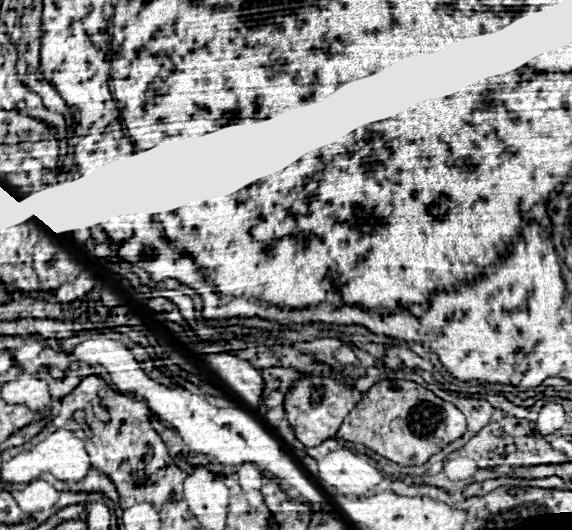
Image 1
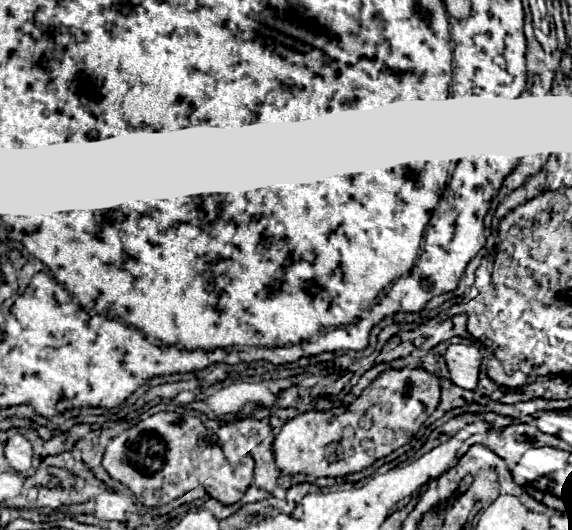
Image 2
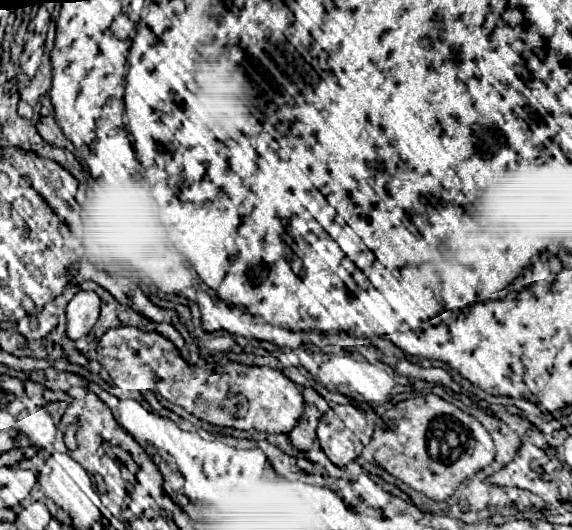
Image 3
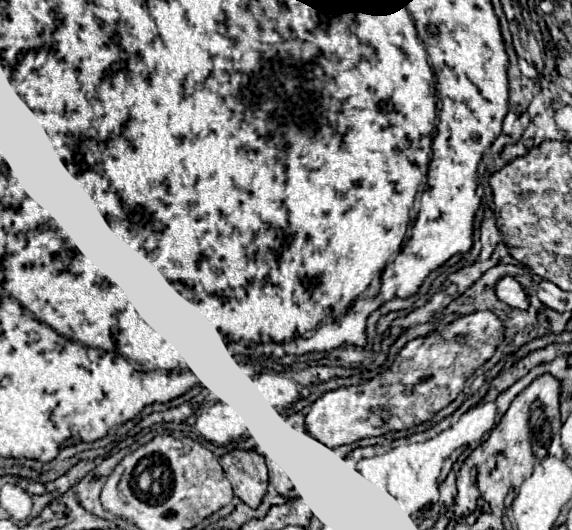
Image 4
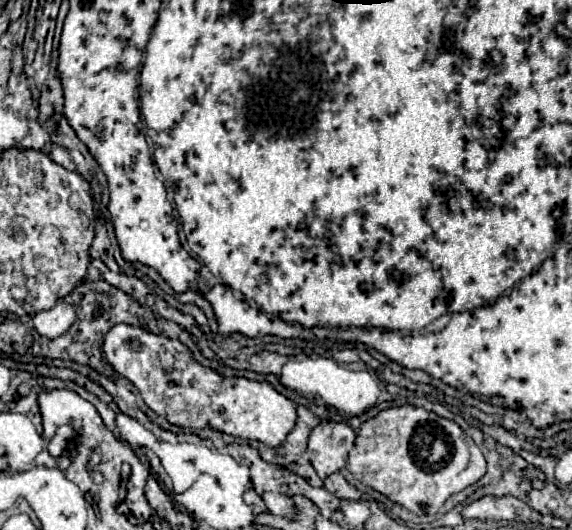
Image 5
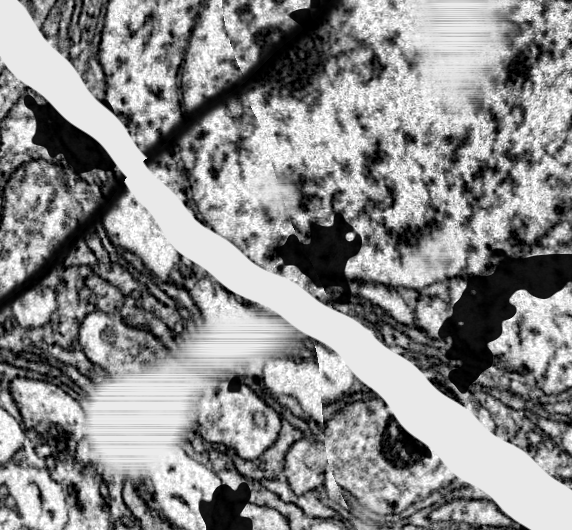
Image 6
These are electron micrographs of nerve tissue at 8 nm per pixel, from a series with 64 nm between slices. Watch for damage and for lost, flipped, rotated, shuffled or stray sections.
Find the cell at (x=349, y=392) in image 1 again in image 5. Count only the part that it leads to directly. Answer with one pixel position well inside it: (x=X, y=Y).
(x=329, y=445)

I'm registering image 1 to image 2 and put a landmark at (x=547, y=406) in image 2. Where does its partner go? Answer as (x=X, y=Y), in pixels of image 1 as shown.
(x=27, y=331)

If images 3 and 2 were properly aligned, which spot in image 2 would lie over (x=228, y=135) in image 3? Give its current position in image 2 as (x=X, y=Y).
(x=347, y=99)

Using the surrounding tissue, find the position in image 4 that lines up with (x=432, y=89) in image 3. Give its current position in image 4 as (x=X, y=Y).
(x=129, y=106)

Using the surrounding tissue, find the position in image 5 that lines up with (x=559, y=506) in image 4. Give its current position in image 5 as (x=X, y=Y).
(x=39, y=507)

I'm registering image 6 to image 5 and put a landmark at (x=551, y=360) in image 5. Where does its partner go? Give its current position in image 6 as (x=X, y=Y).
(x=556, y=327)

